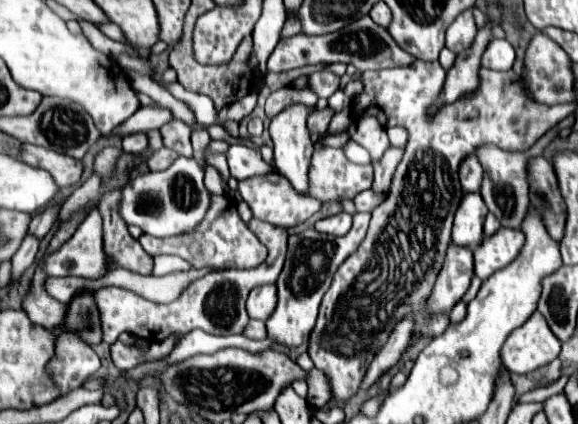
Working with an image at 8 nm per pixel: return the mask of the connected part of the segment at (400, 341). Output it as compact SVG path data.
M406 317L402 323L398 323L398 327L392 331L388 343L382 347L382 351L376 353L376 357L368 365L368 371L360 383L360 391L370 389L384 373L388 373L400 361L400 357L404 355L404 351L408 347L410 331L412 331L412 319Z

